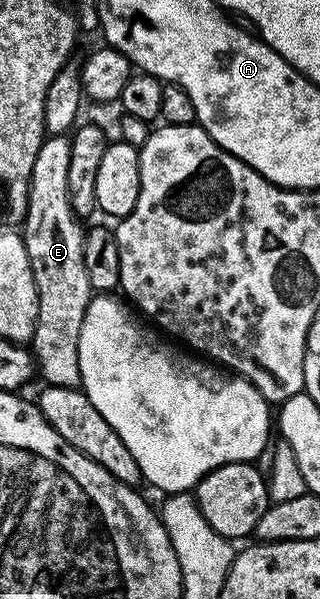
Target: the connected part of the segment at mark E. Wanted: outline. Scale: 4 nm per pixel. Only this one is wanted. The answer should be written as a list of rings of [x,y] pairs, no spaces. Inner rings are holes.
[[[67,134],[62,135],[48,135],[45,138],[44,143],[38,149],[38,157],[34,157],[34,169],[32,170],[32,176],[30,177],[30,181],[28,182],[28,212],[26,213],[26,217],[24,218],[24,222],[22,224],[22,234],[24,237],[24,244],[26,245],[26,253],[30,257],[30,269],[34,273],[34,285],[38,289],[38,321],[36,322],[36,328],[34,329],[34,333],[32,334],[30,340],[30,350],[33,355],[36,356],[36,366],[38,368],[39,378],[44,378],[43,381],[47,386],[50,387],[80,387],[80,370],[78,369],[78,333],[82,329],[82,317],[86,317],[86,309],[88,308],[88,302],[92,300],[92,296],[94,294],[92,290],[92,286],[90,285],[90,277],[86,277],[86,261],[82,261],[82,249],[84,248],[84,232],[85,228],[83,226],[80,227],[81,220],[74,213],[74,209],[72,208],[72,202],[70,201],[70,197],[68,196],[68,182],[66,181],[66,173],[70,169],[70,138]]]

